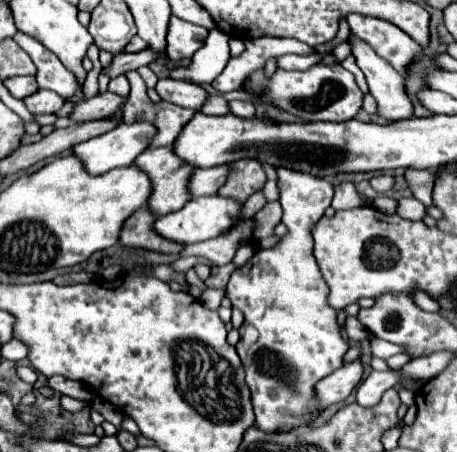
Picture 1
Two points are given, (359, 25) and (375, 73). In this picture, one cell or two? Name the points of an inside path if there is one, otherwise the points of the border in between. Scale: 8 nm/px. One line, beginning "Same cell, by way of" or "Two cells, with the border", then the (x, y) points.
Two cells, with the border (351, 38), (362, 40), (369, 44), (375, 51), (375, 54), (387, 60), (395, 70), (399, 71), (399, 74), (403, 75)

